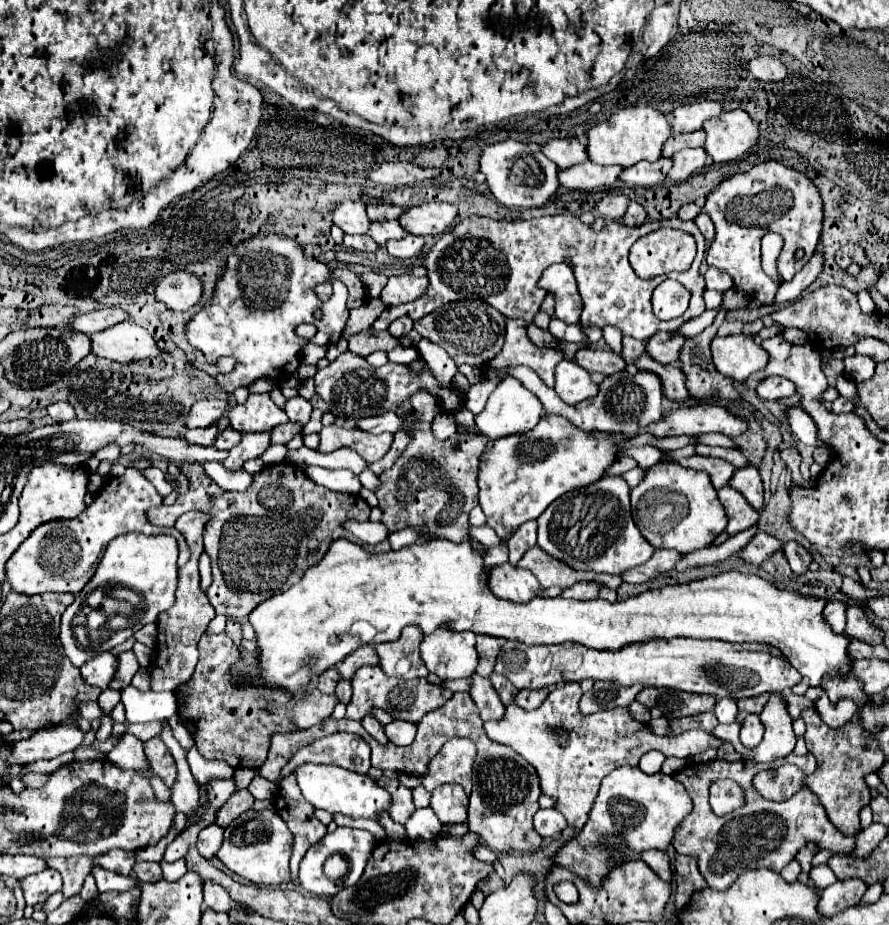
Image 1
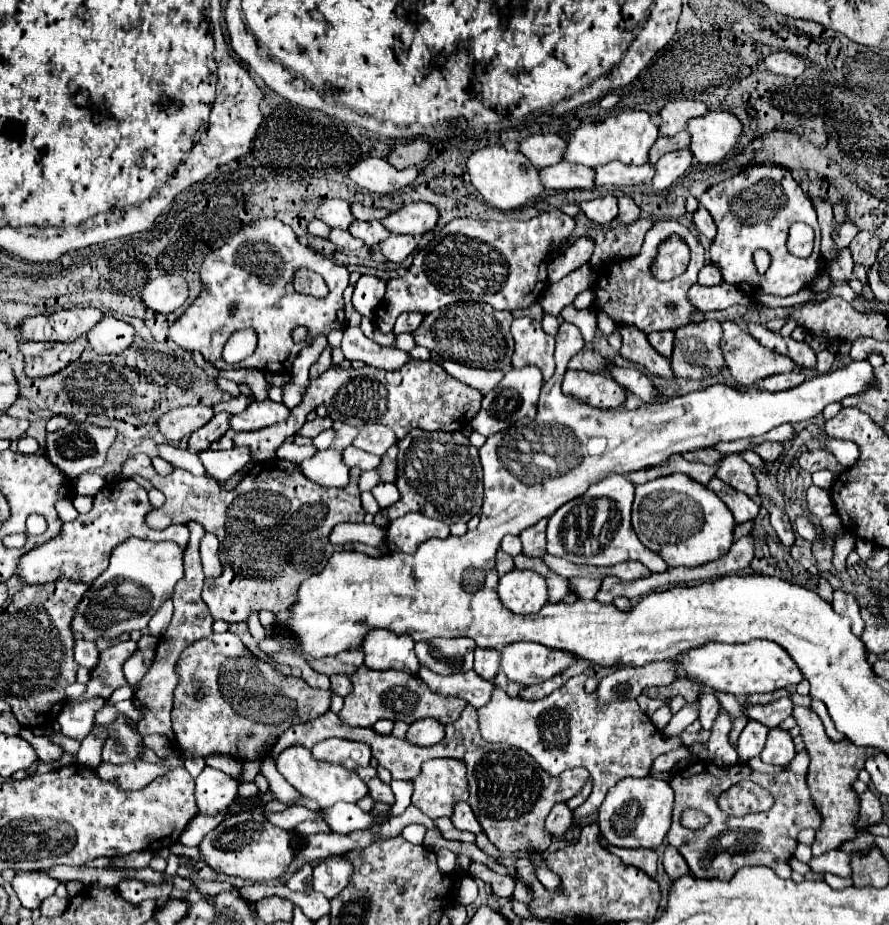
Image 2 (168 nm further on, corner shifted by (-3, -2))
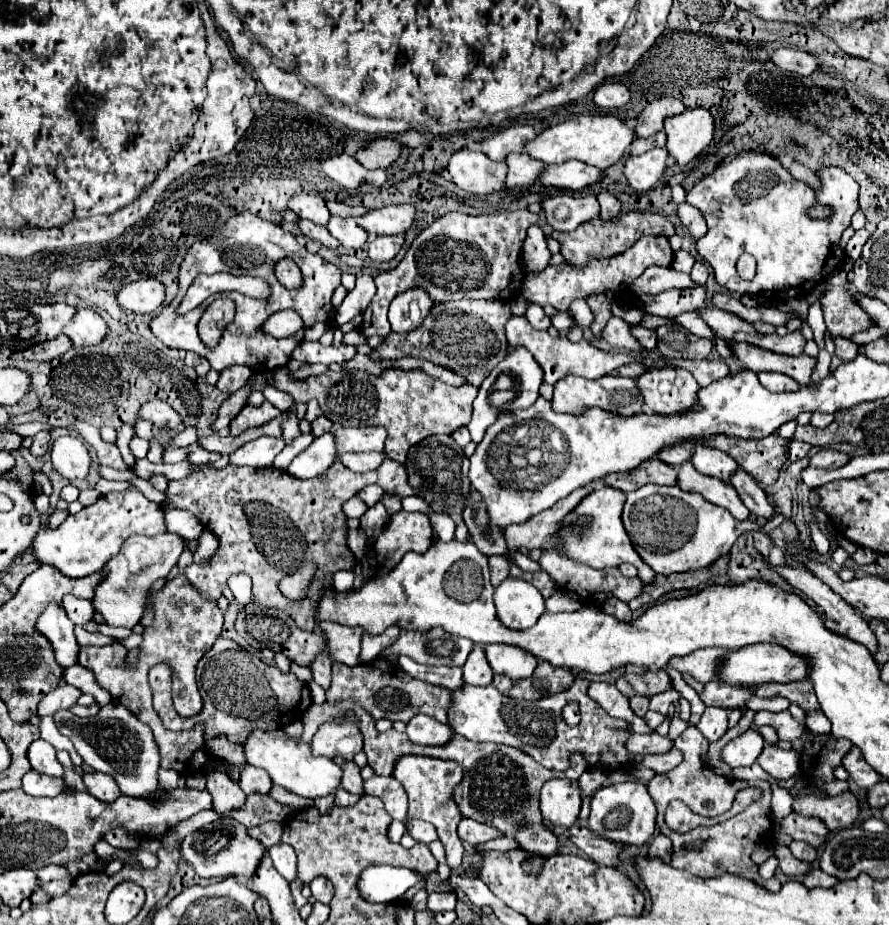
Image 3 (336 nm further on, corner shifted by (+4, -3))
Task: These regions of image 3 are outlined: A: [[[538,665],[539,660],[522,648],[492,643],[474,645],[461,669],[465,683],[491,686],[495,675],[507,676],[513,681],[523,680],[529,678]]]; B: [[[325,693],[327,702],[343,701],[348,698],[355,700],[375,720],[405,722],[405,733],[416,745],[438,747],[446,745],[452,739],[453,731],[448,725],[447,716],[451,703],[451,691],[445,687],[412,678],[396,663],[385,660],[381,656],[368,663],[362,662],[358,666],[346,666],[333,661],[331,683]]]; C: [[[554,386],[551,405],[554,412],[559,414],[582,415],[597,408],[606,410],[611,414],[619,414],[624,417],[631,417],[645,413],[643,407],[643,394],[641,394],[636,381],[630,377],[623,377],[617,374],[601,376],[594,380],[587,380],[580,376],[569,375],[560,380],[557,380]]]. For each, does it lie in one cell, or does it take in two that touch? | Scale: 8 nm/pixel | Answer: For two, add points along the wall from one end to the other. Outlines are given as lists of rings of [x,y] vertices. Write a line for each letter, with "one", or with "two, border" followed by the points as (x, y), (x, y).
A: two, border (484, 646), (482, 648), (485, 658), (495, 674)
B: two, border (406, 723), (418, 713), (426, 713), (442, 723), (447, 723)
C: one

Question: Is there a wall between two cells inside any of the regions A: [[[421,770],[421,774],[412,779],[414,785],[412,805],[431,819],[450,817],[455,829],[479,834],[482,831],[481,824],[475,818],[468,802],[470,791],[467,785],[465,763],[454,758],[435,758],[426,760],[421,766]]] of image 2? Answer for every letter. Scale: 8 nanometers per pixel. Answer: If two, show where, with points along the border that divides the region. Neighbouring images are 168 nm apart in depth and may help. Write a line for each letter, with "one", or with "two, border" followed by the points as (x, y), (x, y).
A: two, border (467, 802), (458, 800), (451, 808), (451, 816)

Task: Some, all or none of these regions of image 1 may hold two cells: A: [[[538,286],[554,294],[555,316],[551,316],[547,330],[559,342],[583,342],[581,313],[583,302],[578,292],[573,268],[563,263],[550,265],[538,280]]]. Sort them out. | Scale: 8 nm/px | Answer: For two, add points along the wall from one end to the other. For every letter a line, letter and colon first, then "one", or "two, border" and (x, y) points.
A: two, border (554, 316), (568, 324), (579, 324)

